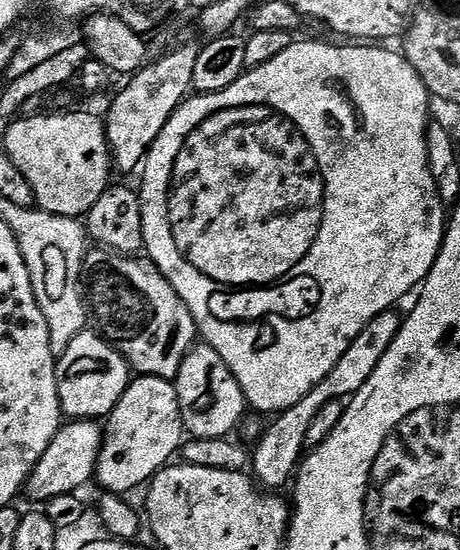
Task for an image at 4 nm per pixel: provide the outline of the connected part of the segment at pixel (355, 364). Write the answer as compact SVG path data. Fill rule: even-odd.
M396 309L387 312L379 312L355 340L351 340L351 348L339 356L339 364L327 372L327 376L315 386L299 402L291 408L282 411L272 422L274 422L264 434L260 435L260 442L251 456L251 470L260 487L271 492L280 491L279 488L286 486L294 477L297 467L303 458L306 449L307 431L311 428L311 421L315 420L315 415L323 408L324 404L333 401L347 400L357 394L359 388L363 388L367 380L375 373L375 368L379 368L379 360L383 360L383 355L387 353L387 348L395 344L395 336L399 336L399 328L403 321L402 315Z

